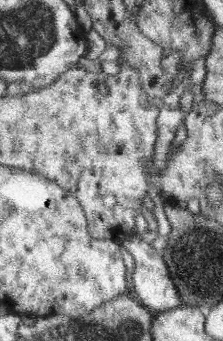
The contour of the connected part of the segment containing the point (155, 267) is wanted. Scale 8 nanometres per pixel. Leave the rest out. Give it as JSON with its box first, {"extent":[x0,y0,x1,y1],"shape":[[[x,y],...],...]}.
{"extent":[125,235,182,314],"shape":[[[139,235],[127,240],[125,247],[135,259],[133,289],[141,305],[154,314],[182,306],[179,289],[162,253]]]}

